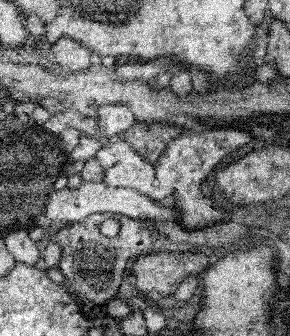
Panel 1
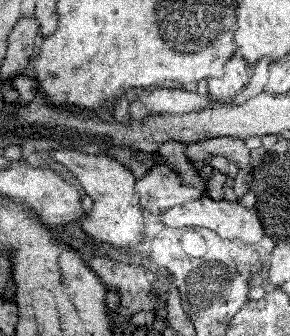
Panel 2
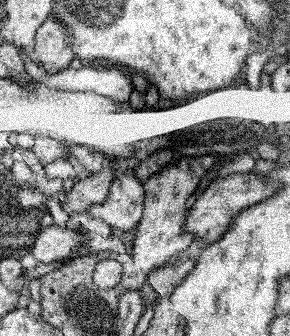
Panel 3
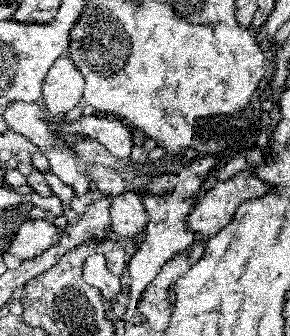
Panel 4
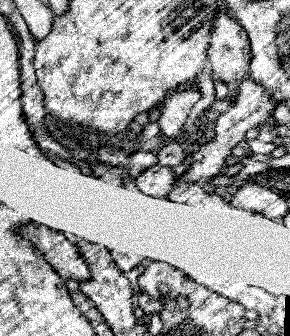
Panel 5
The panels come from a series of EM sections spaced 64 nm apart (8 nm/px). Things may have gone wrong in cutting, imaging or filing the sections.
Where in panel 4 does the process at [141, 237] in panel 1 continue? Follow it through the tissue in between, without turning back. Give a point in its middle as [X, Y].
[71, 312]

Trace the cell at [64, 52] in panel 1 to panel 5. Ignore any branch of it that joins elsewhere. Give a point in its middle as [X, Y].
[228, 57]

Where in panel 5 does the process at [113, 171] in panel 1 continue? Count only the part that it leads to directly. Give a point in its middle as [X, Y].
[156, 182]

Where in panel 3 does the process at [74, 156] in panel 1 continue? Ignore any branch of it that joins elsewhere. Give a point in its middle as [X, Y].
[62, 170]

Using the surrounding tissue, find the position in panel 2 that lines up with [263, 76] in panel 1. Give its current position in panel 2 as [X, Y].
[33, 88]

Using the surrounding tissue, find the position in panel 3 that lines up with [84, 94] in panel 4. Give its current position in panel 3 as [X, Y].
[78, 44]

